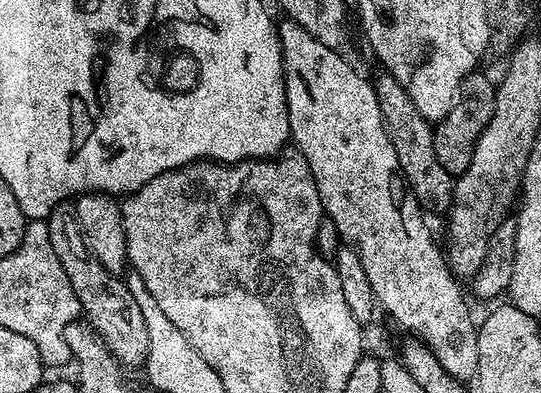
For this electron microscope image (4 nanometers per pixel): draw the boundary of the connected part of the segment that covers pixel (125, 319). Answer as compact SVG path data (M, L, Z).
M65 210L54 211L47 220L51 249L55 249L55 257L59 257L59 265L63 265L63 273L67 273L71 289L75 289L75 297L89 326L97 332L122 368L140 368L147 357L147 325L143 321L139 304L135 302L135 297L131 297L124 278L99 265L99 261L85 244L85 234L81 231L76 214L72 210Z

